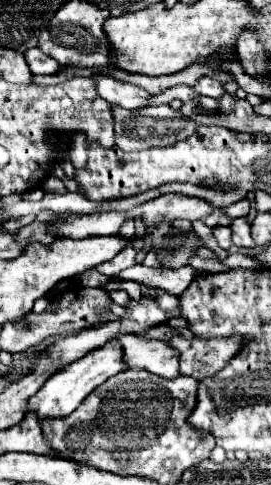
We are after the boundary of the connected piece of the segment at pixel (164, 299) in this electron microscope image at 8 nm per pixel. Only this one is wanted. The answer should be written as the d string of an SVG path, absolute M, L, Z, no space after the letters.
M141 285L141 291L143 293L151 293L151 297L159 297L159 305L163 305L163 309L175 309L175 305L179 303L175 295L163 291L163 289L155 289L155 287L147 287L147 285Z

